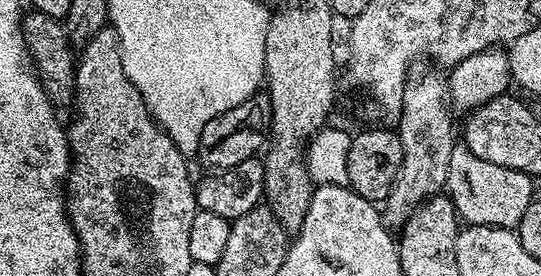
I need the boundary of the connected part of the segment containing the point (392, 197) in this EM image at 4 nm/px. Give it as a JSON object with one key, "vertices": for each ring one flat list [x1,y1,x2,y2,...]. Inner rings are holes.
{"vertices":[[420,77,405,84,404,102,398,114,398,132,404,158,396,182,382,205,384,224,389,229,399,230,418,206,423,205,429,197,437,196,447,186,450,155,454,148,451,116,453,114,446,100,446,85,441,78,439,81,436,77]]}

